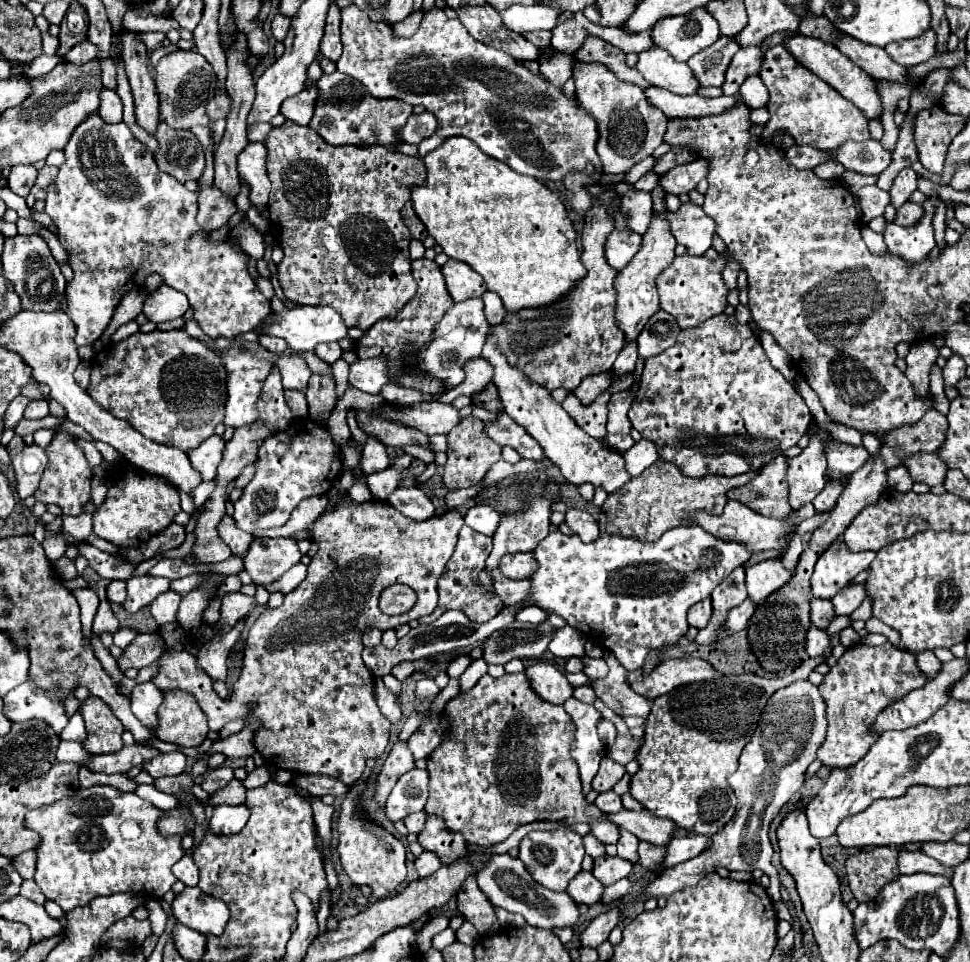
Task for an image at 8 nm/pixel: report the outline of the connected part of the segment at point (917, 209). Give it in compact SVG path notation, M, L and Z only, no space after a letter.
M905 203L903 207L897 209L897 217L895 217L895 223L901 225L901 227L911 227L913 223L919 223L921 217L923 217L923 207L917 205L917 203Z

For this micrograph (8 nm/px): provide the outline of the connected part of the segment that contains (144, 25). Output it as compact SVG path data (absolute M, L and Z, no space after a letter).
M148 3L131 5L122 20L123 28L134 32L164 32L180 30L179 24L172 18L158 18L152 14Z

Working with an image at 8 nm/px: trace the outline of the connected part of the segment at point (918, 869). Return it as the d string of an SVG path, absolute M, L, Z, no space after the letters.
M899 851L899 871L903 875L913 875L913 873L933 873L933 875L945 875L947 879L953 877L953 869L941 865L939 861L927 857L921 851Z

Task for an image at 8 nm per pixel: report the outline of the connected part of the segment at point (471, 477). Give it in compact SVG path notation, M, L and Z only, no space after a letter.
M467 417L463 419L457 427L453 427L453 431L449 431L449 449L447 449L447 463L445 463L445 473L443 473L443 483L449 489L459 489L459 487L471 487L477 485L485 471L501 459L501 445L497 445L493 439L487 437L487 433L483 431L483 421L477 417Z

